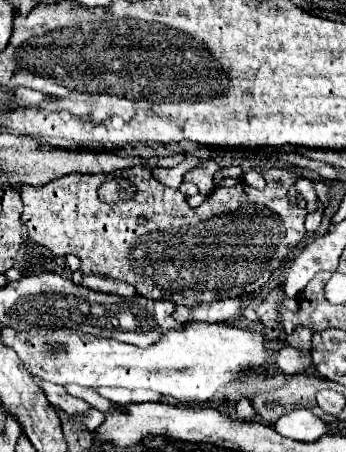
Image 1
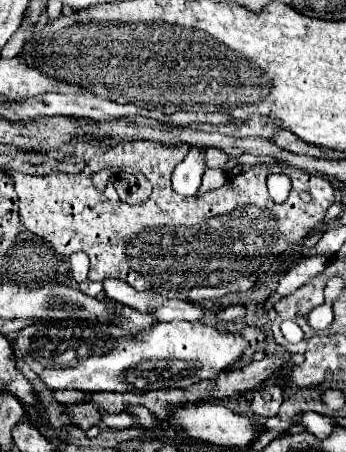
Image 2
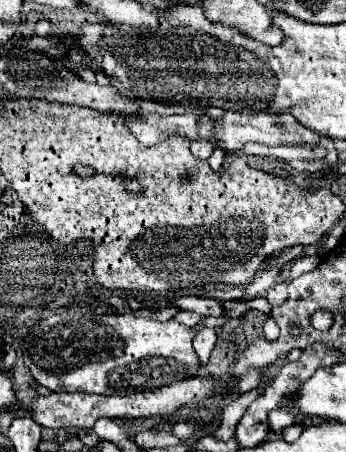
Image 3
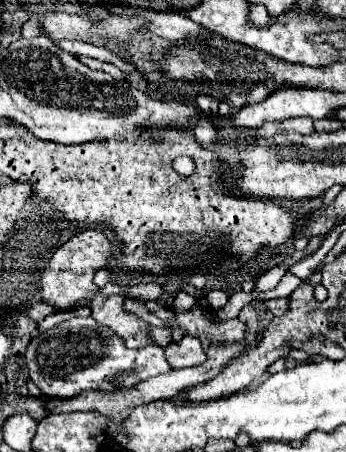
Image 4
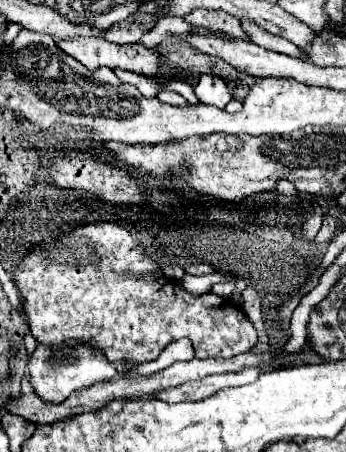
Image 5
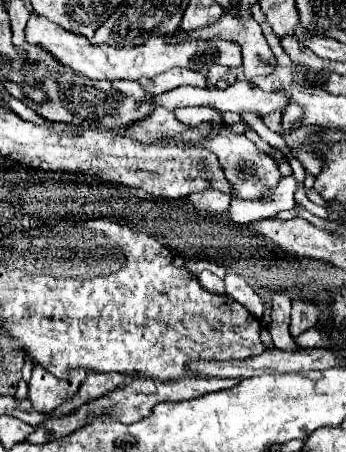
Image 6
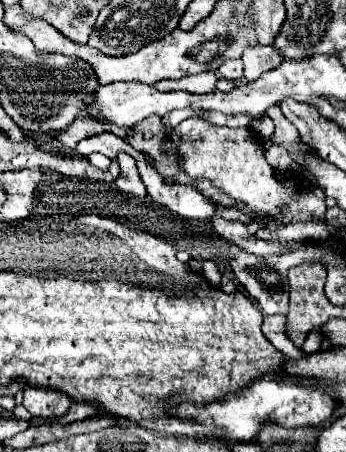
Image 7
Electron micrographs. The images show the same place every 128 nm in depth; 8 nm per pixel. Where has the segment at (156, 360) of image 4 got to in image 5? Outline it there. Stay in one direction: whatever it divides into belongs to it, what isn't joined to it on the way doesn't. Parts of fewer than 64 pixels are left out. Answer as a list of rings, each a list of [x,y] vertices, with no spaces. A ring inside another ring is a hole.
[[[62,342],[62,344],[38,344],[28,360],[28,372],[30,372],[30,384],[34,392],[52,404],[64,402],[72,392],[88,388],[102,380],[116,380],[122,376],[128,376],[136,368],[134,362],[118,360],[110,362],[100,348],[90,346],[88,342]]]

